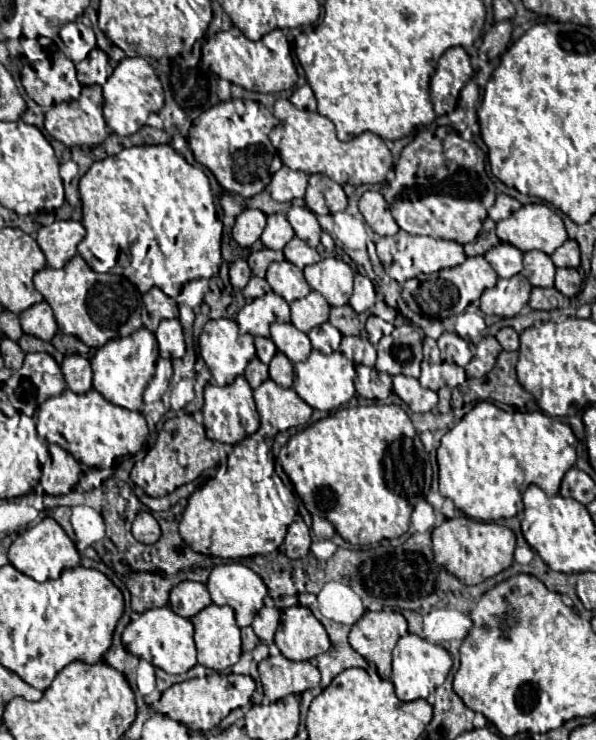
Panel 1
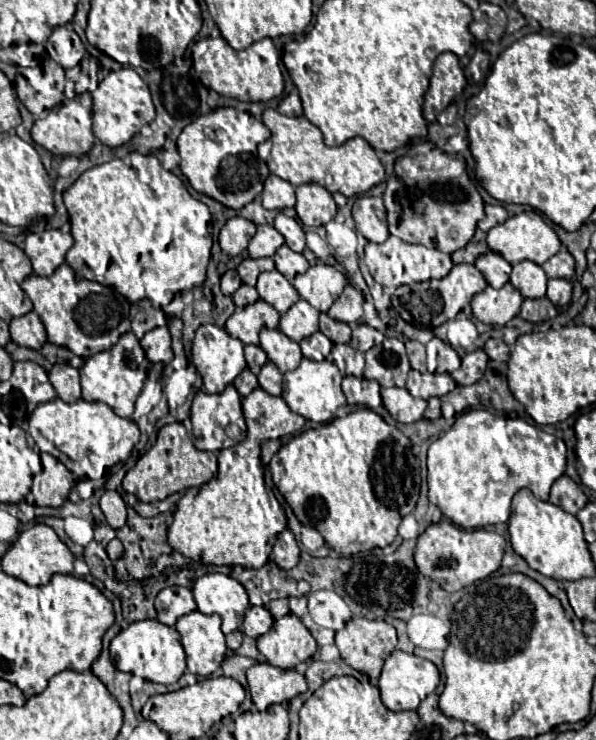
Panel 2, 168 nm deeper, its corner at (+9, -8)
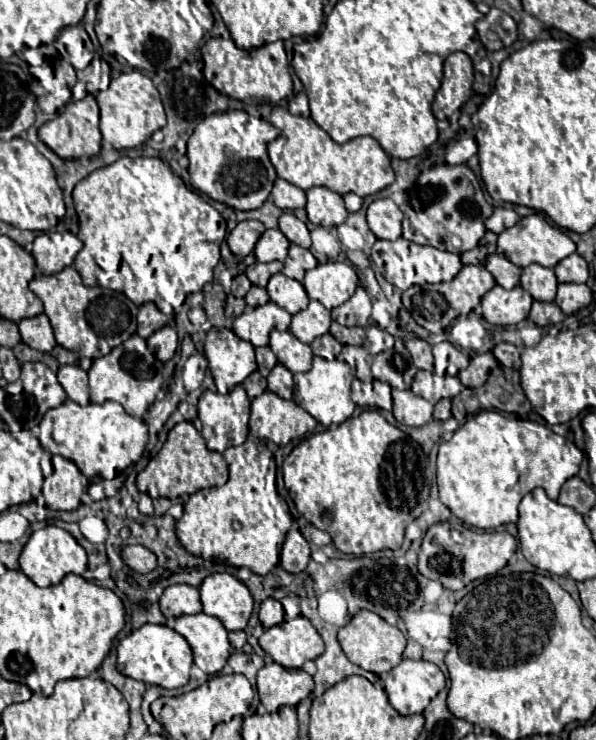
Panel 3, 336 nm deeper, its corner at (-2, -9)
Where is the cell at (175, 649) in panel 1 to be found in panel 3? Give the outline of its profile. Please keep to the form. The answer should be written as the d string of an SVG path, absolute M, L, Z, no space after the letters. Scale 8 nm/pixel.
M142 625L140 629L132 631L118 643L118 669L120 673L150 683L160 685L166 689L184 687L190 679L192 669L192 649L180 633L170 629L168 625Z

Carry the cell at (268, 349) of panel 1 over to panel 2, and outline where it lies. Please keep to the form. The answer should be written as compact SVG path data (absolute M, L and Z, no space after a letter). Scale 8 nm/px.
M245 346L245 360L247 360L247 368L253 374L259 374L261 366L267 362L267 354L259 346Z

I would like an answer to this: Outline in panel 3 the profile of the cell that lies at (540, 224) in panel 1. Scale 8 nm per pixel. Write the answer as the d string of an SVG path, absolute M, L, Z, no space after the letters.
M534 213L534 215L522 217L514 227L504 229L498 235L498 251L496 253L508 257L518 267L528 267L532 263L538 263L542 267L554 267L558 261L572 255L574 251L576 251L576 245L568 235L564 235L558 227L548 223L544 215Z

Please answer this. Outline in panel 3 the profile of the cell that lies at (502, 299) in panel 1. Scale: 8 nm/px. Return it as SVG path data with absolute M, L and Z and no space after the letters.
M496 285L482 297L484 319L492 325L516 325L528 317L532 305L532 295L520 285L514 289L504 289Z

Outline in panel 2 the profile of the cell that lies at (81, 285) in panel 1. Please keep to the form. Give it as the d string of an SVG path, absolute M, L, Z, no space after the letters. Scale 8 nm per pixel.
M61 264L51 276L27 276L21 282L23 292L31 298L35 312L47 330L47 340L57 346L69 348L79 358L89 358L117 344L119 336L131 330L129 300L115 288L91 280L75 280L75 272Z

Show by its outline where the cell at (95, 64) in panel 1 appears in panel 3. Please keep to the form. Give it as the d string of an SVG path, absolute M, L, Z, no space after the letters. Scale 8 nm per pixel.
M95 57L84 70L77 71L77 82L72 88L72 99L82 100L85 94L96 94L106 90L111 81L111 68L109 64Z

